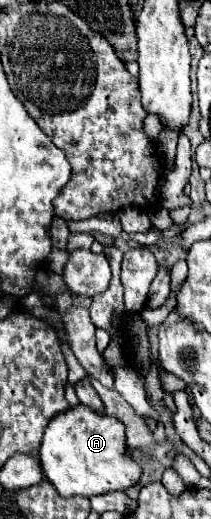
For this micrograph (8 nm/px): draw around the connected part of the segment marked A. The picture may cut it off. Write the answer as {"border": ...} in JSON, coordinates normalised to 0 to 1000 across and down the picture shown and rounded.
{"border":[[[370,778],[313,794],[265,798],[218,832],[180,871],[209,902],[209,917],[256,933],[284,956],[464,956],[550,944],[607,944],[654,933],[673,898],[626,882],[597,859],[588,817],[502,798],[464,798],[436,786]]]}

